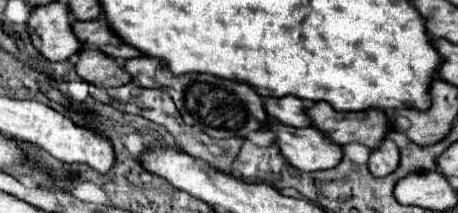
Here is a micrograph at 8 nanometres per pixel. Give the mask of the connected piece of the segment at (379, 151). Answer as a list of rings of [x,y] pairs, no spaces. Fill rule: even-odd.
[[[385,137],[381,145],[371,151],[367,167],[375,177],[383,177],[387,173],[393,173],[397,165],[399,165],[399,149],[391,137]]]

